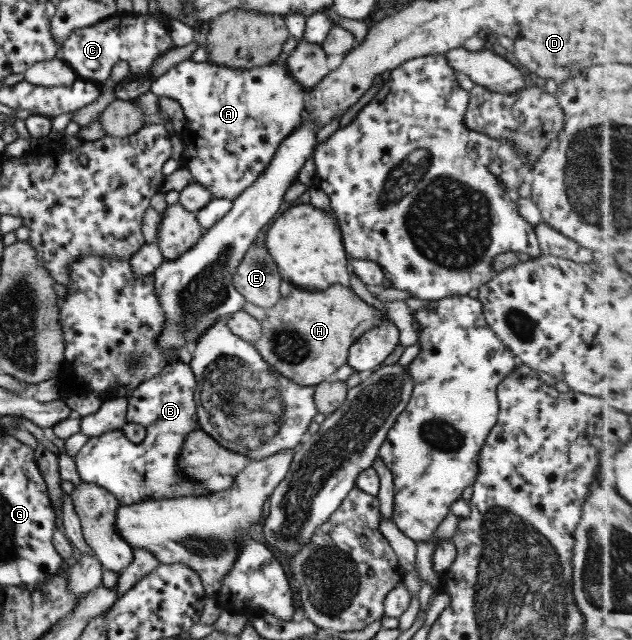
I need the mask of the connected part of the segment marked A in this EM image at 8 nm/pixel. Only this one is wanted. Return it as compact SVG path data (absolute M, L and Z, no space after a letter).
M182 60L171 66L164 74L150 82L149 91L156 97L164 96L177 101L186 119L186 141L181 152L182 167L190 172L199 184L215 199L234 200L252 185L274 157L280 142L300 124L300 114L304 110L304 87L300 87L288 75L281 60L244 69L220 67L216 63Z

